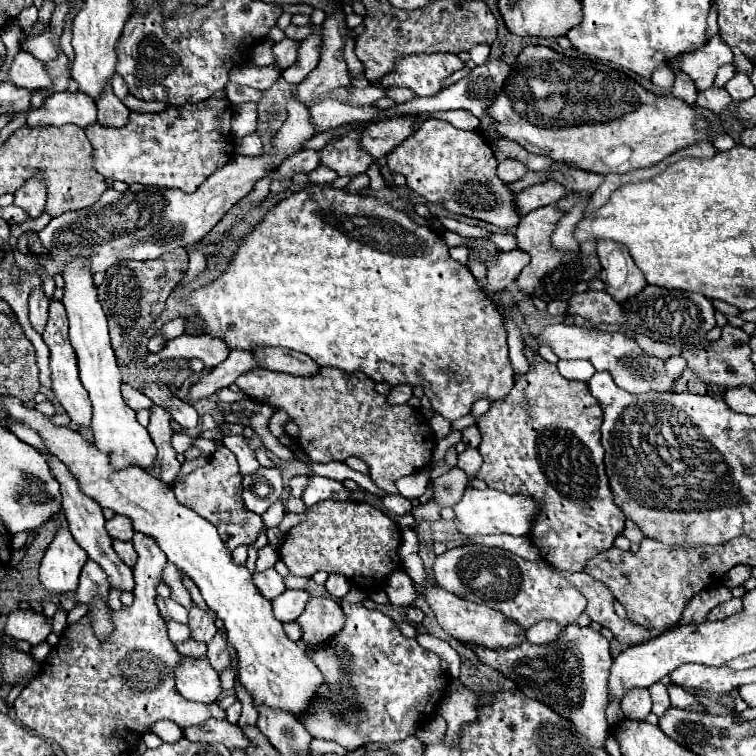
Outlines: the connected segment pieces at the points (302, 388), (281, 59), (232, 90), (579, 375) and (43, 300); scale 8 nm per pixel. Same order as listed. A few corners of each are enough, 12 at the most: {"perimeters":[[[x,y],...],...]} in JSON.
{"perimeters":[[[252,369],[236,385],[286,411],[312,461],[358,457],[374,485],[432,461],[428,421],[366,375]],[[300,41],[272,45],[274,65],[280,71],[294,65]],[[226,85],[232,105],[260,101],[264,91],[244,85]],[[558,361],[562,377],[590,381],[596,373],[588,361]],[[44,289],[30,293],[30,323],[44,331],[50,299]]]}

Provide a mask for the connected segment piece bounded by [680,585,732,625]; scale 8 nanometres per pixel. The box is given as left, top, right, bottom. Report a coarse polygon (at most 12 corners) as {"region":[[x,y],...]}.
{"region":[[728,587],[700,591],[686,607],[680,625],[702,623],[706,613],[732,599]]}

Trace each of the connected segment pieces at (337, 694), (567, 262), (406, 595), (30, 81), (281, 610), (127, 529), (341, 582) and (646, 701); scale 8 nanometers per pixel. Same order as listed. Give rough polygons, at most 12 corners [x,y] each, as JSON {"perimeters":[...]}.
{"perimeters":[[[362,591],[306,655],[298,721],[348,751],[404,741],[448,693],[440,657]],[[554,205],[522,217],[514,233],[530,263],[522,293],[568,301],[600,271],[598,257],[560,253],[550,235]],[[404,571],[392,573],[384,591],[392,605],[412,605],[414,583]],[[18,51],[8,81],[24,89],[52,85],[44,63]],[[284,591],[272,599],[274,617],[296,621],[310,599],[308,591]],[[124,515],[106,521],[110,537],[130,541],[134,527]],[[330,575],[326,589],[332,597],[342,599],[350,591],[348,579]],[[632,689],[622,699],[628,719],[646,719],[652,697],[646,689]]]}

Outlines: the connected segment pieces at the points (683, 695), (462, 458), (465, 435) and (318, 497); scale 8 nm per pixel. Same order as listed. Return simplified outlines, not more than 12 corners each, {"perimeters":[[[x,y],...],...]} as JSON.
{"perimeters":[[[668,685],[672,707],[704,711],[682,687]],[[478,449],[458,455],[457,467],[474,476],[483,463]],[[476,425],[462,431],[462,441],[468,447],[480,445],[480,431]],[[312,475],[302,501],[306,507],[324,499],[346,501],[340,481]]]}

